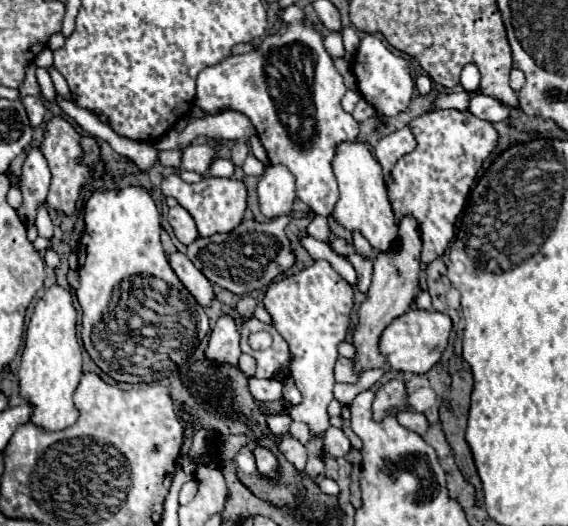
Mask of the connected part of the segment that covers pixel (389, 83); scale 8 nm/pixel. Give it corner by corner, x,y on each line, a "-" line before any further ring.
364,35
362,37
358,51
350,59
350,69
356,75
360,95
376,111
392,117
392,115
398,115
400,111
408,109
410,99
412,99
412,91
414,91
414,81
412,81
412,75
410,75
410,67
400,55
394,55
384,45
384,41
380,41
376,35

